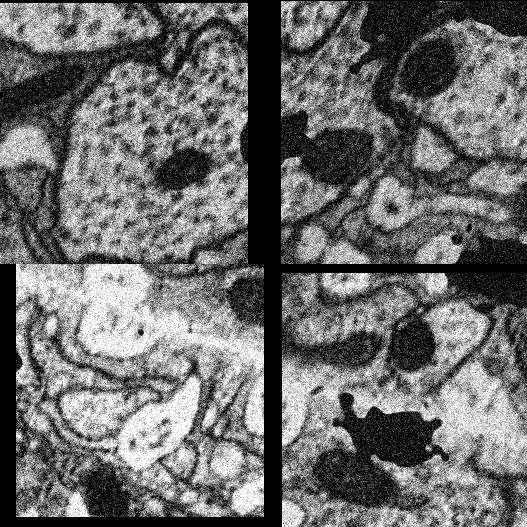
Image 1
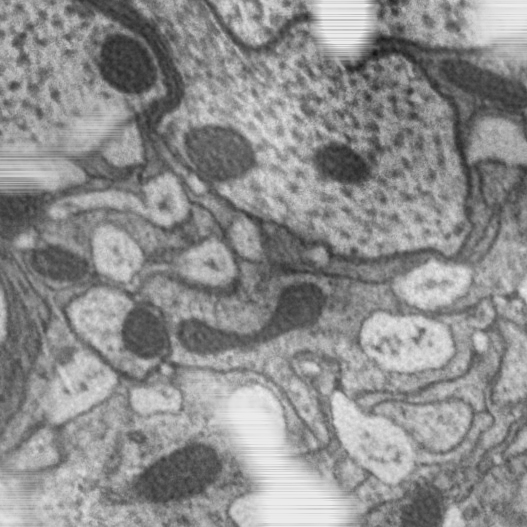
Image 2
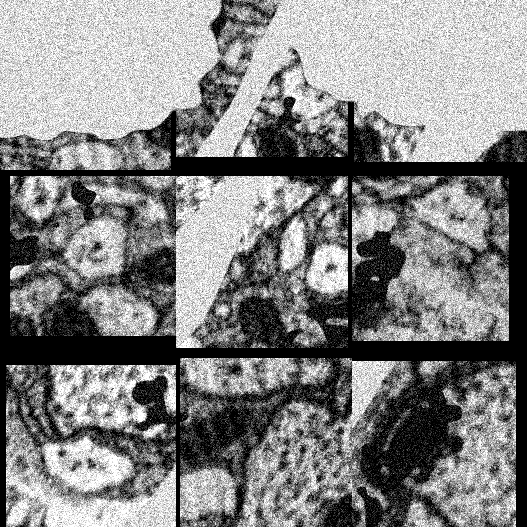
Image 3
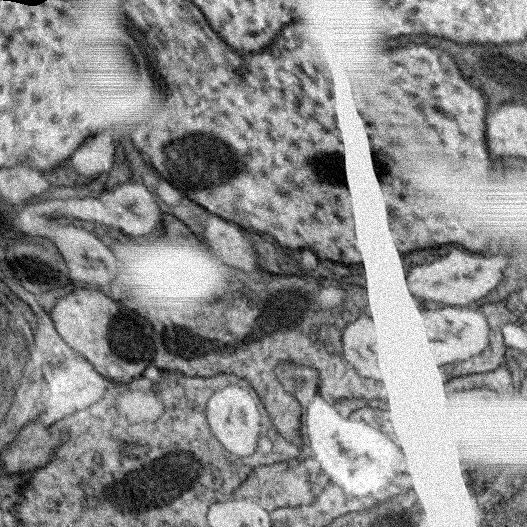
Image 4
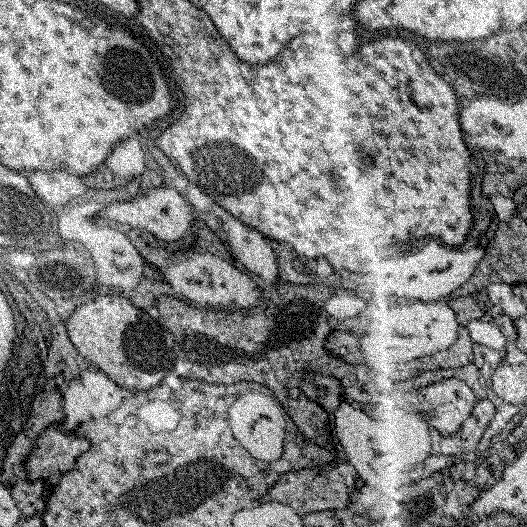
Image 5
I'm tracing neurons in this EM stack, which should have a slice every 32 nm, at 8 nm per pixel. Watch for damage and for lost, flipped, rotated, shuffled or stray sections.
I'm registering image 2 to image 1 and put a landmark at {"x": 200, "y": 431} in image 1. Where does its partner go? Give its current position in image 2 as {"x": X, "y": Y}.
{"x": 330, "y": 445}

